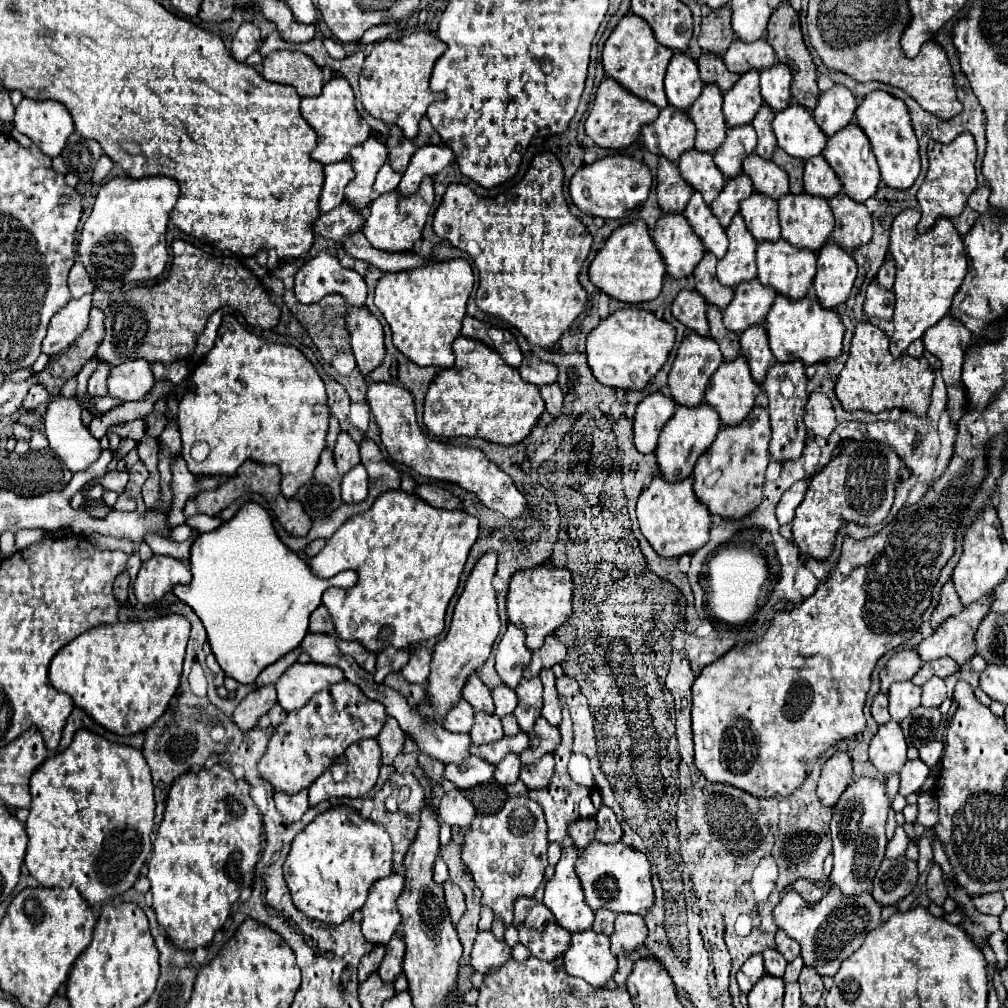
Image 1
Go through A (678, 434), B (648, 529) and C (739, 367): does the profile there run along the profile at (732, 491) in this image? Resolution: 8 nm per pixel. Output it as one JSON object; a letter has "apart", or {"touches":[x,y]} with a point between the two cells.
{"A":{"touches":[705,451]},"B":{"touches":[698,498]},"C":{"touches":[741,421]}}

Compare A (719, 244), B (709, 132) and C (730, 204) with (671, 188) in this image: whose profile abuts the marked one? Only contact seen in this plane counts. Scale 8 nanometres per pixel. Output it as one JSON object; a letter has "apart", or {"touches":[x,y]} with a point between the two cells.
{"A":{"touches":[688,202]},"B":"apart","C":"apart"}

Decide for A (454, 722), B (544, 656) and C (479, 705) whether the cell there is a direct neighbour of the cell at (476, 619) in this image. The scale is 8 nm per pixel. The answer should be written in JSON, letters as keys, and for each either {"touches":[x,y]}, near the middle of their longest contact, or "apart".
{"A":{"touches":[449,709]},"B":"apart","C":{"touches":[465,681]}}

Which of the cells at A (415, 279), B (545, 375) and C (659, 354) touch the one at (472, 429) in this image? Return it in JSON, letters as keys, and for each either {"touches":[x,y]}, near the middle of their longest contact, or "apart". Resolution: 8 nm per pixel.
{"A":{"touches":[453,352]},"B":{"touches":[524,379]},"C":"apart"}

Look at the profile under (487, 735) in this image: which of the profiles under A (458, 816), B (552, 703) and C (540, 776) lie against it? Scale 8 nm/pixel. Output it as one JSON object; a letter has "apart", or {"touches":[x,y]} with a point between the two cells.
{"A":"apart","B":"apart","C":"apart"}

